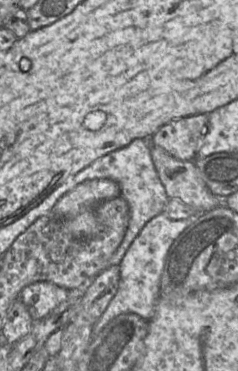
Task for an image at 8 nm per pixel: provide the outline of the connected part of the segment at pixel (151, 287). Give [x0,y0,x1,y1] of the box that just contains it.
[92,212,193,338]

